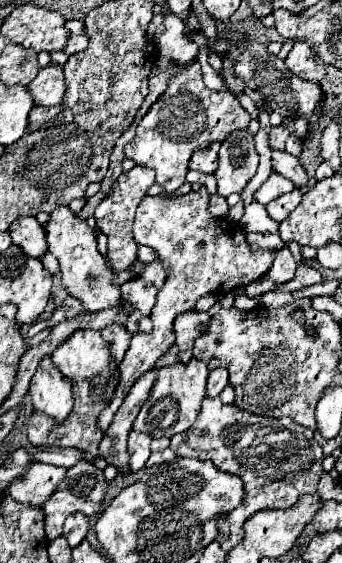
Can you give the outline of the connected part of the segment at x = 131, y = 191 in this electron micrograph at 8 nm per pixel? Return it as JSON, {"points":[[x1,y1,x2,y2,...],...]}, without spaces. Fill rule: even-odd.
{"points":[[134,165,130,171,122,173,114,181,114,185,108,191,108,195,102,199,102,203,94,211,96,227,108,237,108,253,106,253,106,259,108,259,108,263,110,263,110,267,114,271,126,271,136,261,138,243,132,237,132,221,134,221,134,213,136,213,138,203,142,201,142,197,148,193,148,189,152,185,154,185,154,171,148,169,148,167]]}

